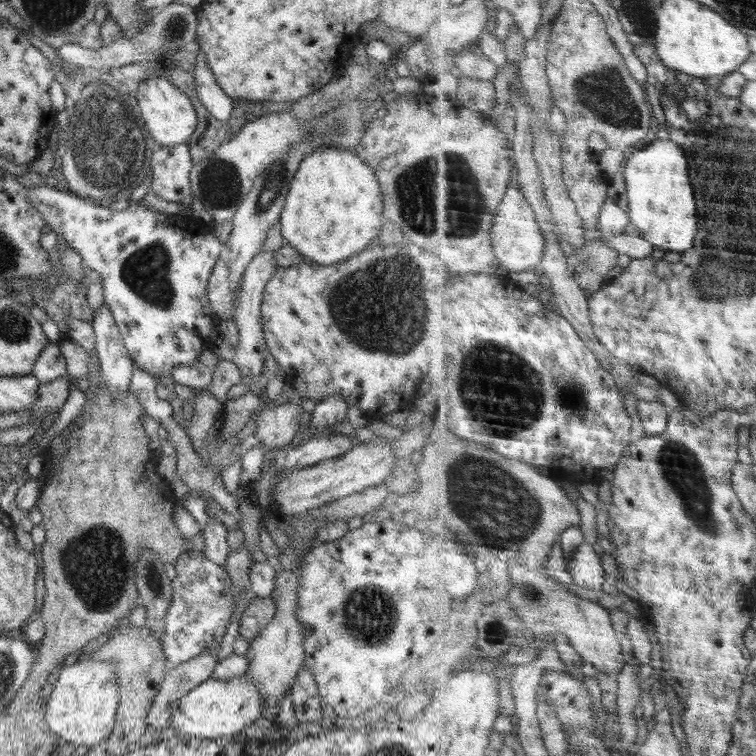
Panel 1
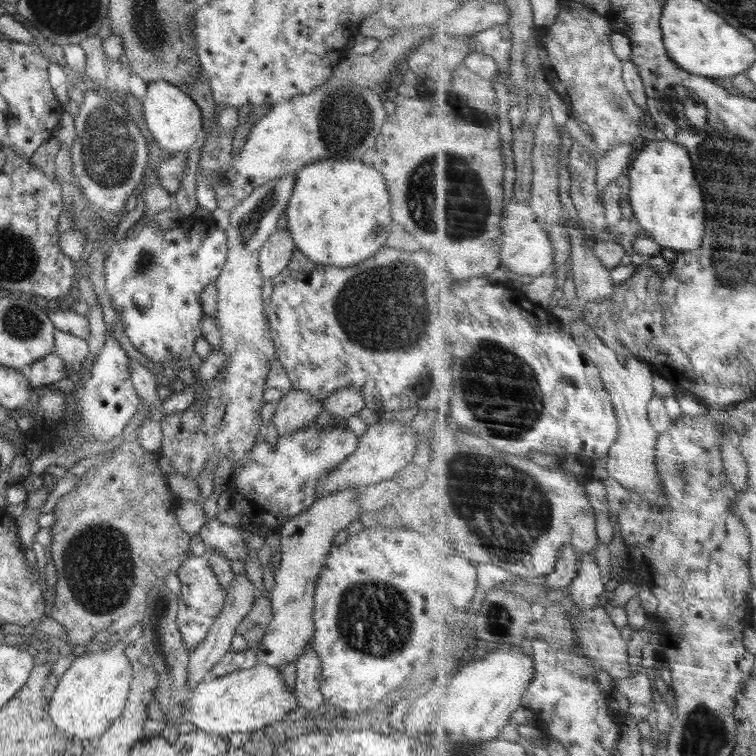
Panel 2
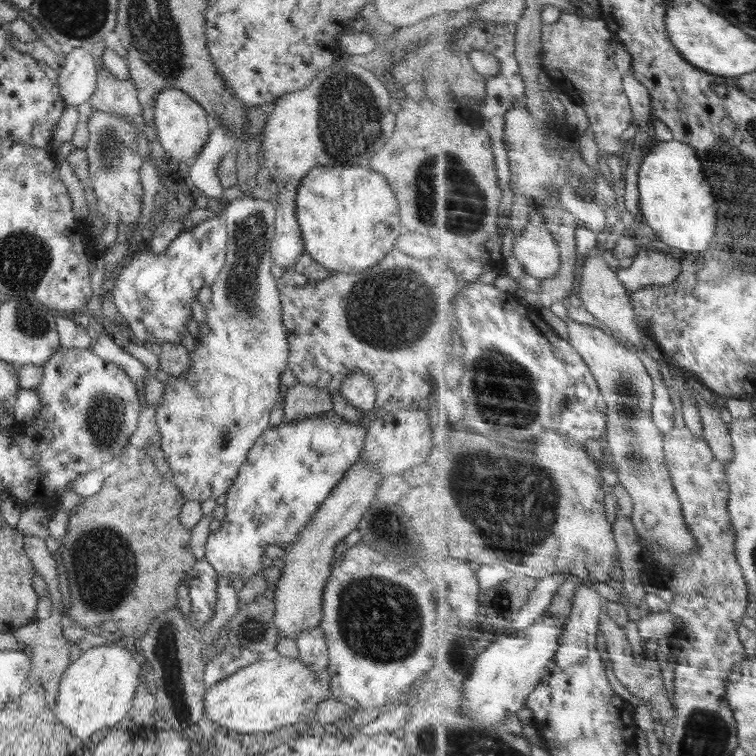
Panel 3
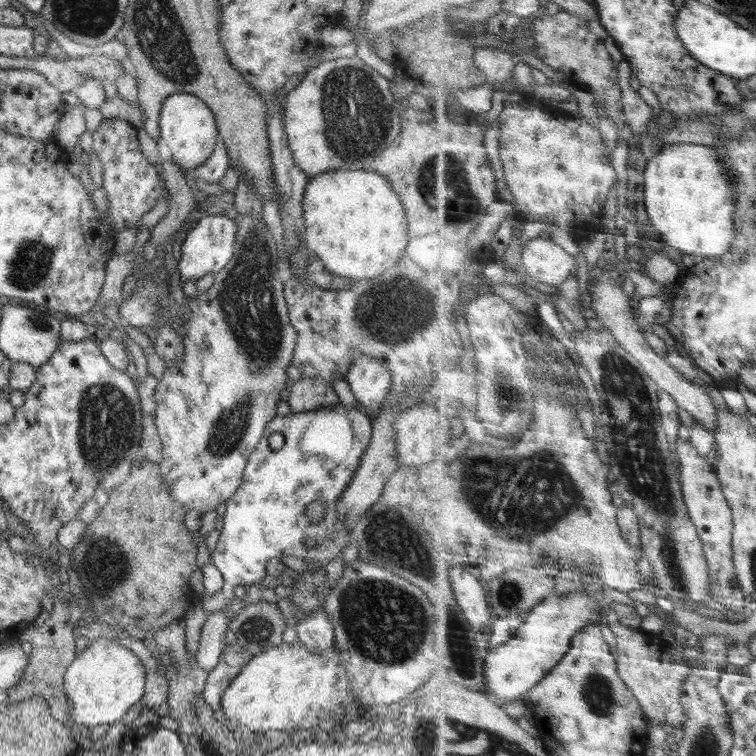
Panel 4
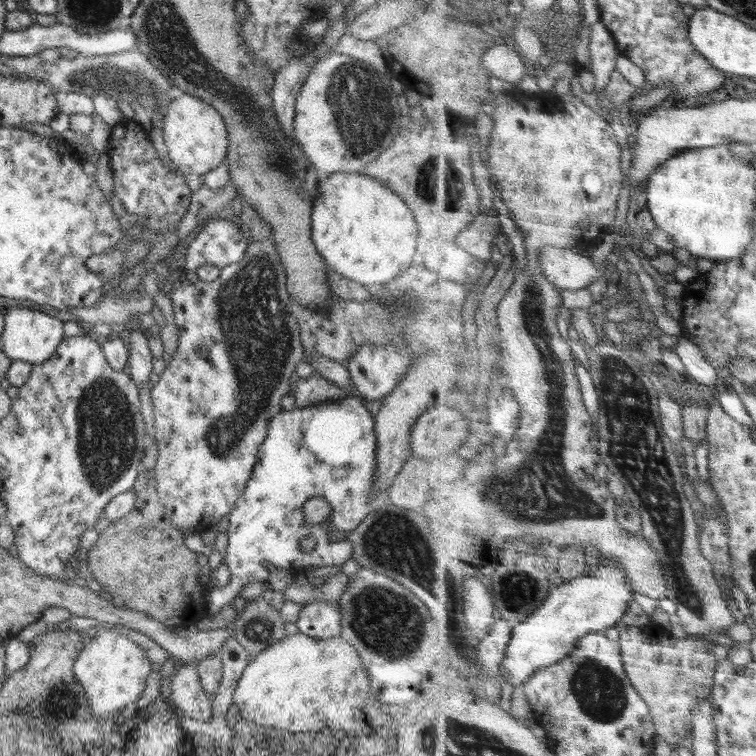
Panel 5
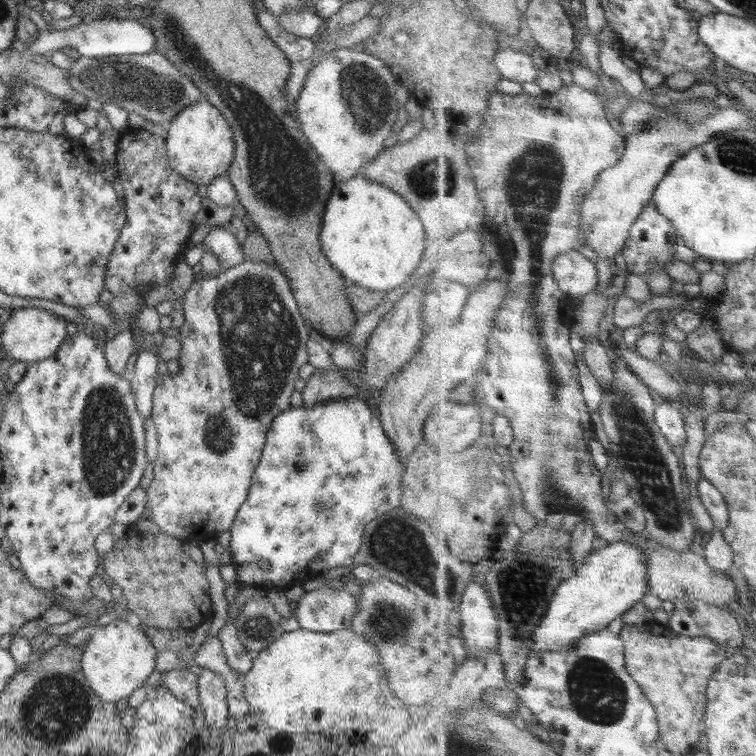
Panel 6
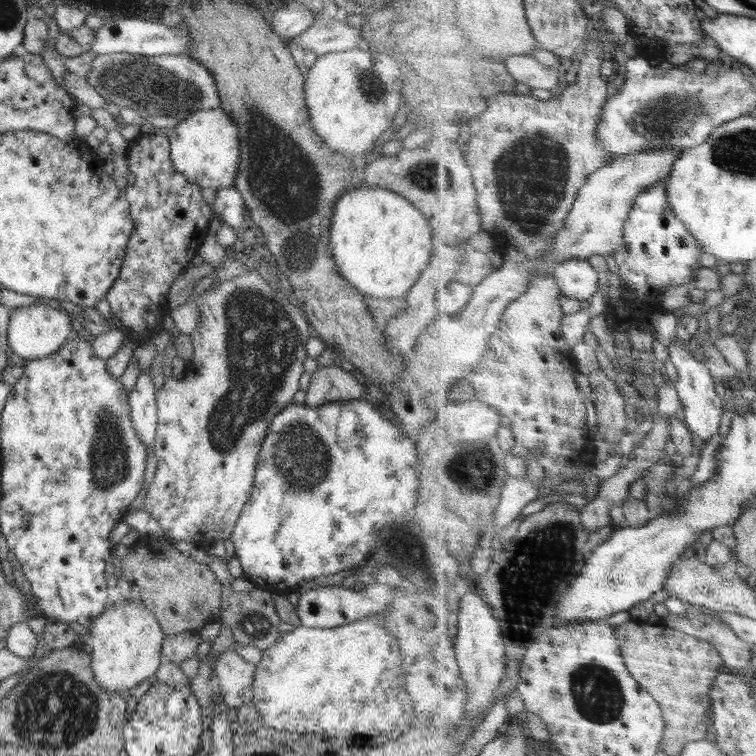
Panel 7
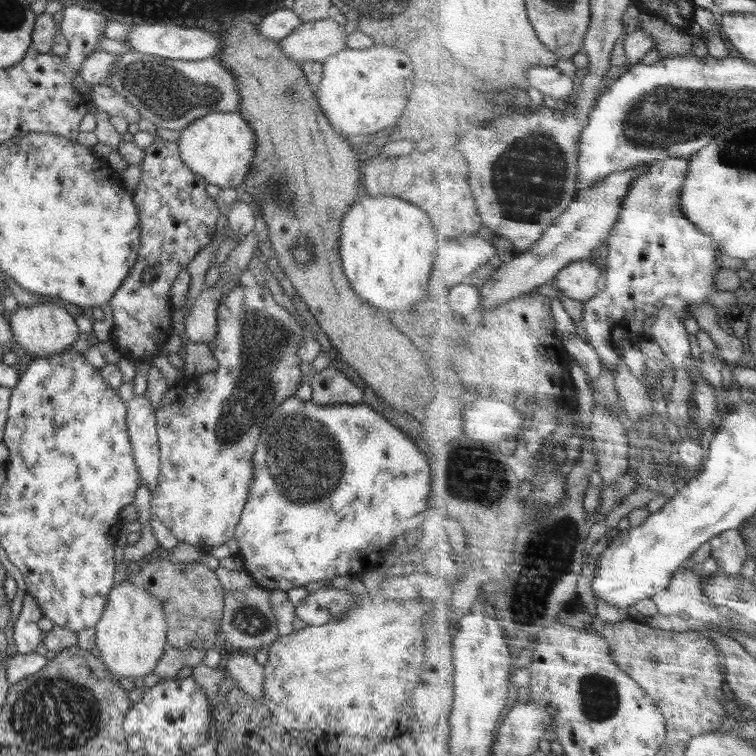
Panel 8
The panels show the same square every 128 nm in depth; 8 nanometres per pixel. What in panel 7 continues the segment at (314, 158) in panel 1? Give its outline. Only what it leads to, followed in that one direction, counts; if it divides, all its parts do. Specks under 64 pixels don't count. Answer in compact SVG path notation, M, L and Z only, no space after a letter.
M361 184L334 205L330 244L339 273L363 296L400 298L426 269L436 244L420 210L402 195Z

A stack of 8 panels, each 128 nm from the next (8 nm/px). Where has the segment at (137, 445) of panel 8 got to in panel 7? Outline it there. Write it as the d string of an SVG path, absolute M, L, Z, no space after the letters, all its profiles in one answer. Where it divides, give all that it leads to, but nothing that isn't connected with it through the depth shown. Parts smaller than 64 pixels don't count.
M144 370L139 374L136 386L129 392L127 398L134 428L137 430L138 438L145 444L147 454L152 451L157 429L155 391L150 371Z

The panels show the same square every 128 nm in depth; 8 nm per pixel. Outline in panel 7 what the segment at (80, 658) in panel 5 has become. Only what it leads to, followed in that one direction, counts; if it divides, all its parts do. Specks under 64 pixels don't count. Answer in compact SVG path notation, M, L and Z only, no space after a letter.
M141 600L110 602L105 611L94 619L90 640L86 646L91 655L94 680L107 692L134 688L150 678L162 663L161 648L165 634L156 617Z

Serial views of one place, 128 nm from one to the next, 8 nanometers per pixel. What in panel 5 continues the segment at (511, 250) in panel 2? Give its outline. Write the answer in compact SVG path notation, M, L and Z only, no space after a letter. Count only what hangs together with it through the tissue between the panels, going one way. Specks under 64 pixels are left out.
M550 246L542 250L542 268L546 276L560 290L589 289L602 275L600 264L594 263L586 253L576 254L574 250Z

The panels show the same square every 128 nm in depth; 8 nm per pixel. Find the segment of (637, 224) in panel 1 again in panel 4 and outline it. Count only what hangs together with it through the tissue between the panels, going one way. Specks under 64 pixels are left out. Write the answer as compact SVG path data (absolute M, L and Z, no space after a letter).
M678 143L664 146L652 157L645 170L645 204L649 218L653 221L657 236L670 246L688 255L700 258L724 256L730 252L736 240L734 232L734 182L737 174L725 166L727 156L710 145Z

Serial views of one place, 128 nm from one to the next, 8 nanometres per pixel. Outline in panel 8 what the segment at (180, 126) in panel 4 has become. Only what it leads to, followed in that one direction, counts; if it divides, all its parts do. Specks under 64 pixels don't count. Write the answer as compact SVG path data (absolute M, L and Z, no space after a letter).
M238 112L206 114L190 122L177 139L182 162L207 184L237 189L249 173L255 155L256 137L249 122Z

